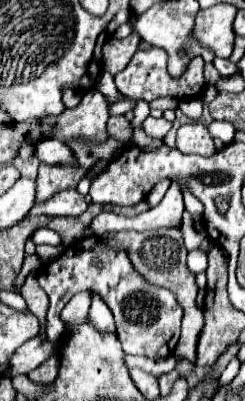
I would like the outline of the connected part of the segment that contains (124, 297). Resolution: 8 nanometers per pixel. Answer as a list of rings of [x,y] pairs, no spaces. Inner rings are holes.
[[[82,238],[76,244],[68,246],[60,258],[54,262],[44,264],[36,280],[40,288],[48,294],[48,326],[46,334],[50,342],[60,340],[66,334],[66,322],[60,318],[62,308],[66,302],[78,292],[98,294],[114,314],[118,326],[118,340],[124,342],[126,354],[140,354],[148,358],[166,358],[174,352],[178,338],[180,338],[180,322],[182,322],[182,308],[178,306],[172,292],[166,288],[152,286],[138,276],[126,256],[124,250],[104,248],[98,238]]]

